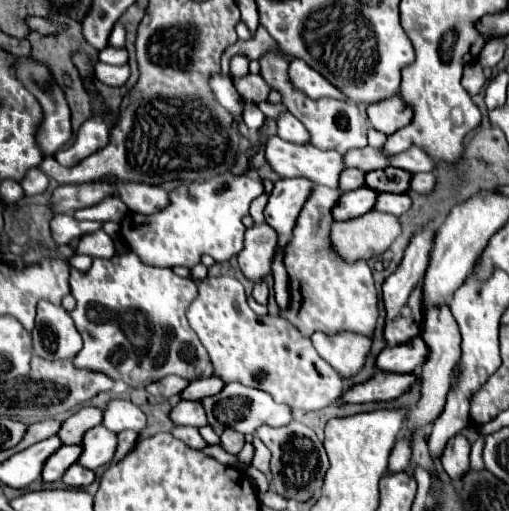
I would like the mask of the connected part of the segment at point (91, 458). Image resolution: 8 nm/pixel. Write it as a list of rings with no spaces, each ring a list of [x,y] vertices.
[[[97,425],[95,429],[89,429],[83,435],[81,447],[83,447],[83,453],[77,459],[77,463],[87,469],[97,469],[113,459],[117,449],[117,437],[103,425]]]

